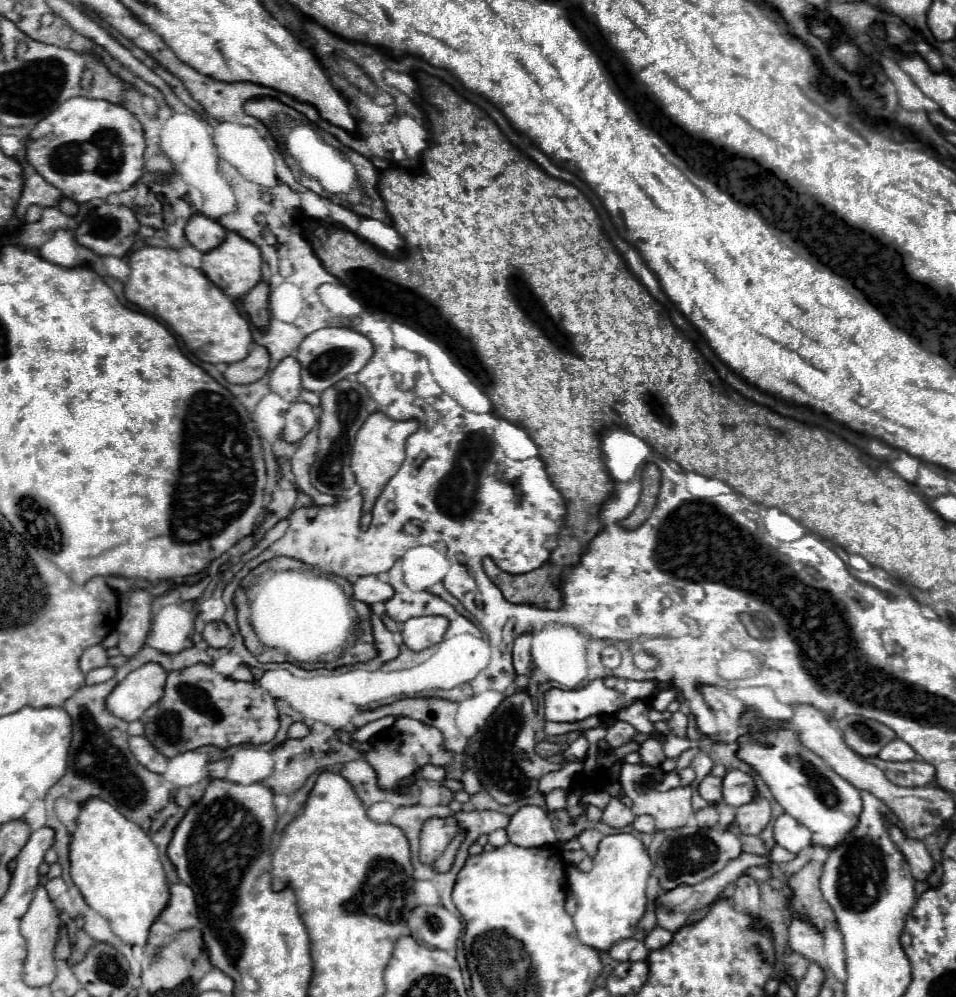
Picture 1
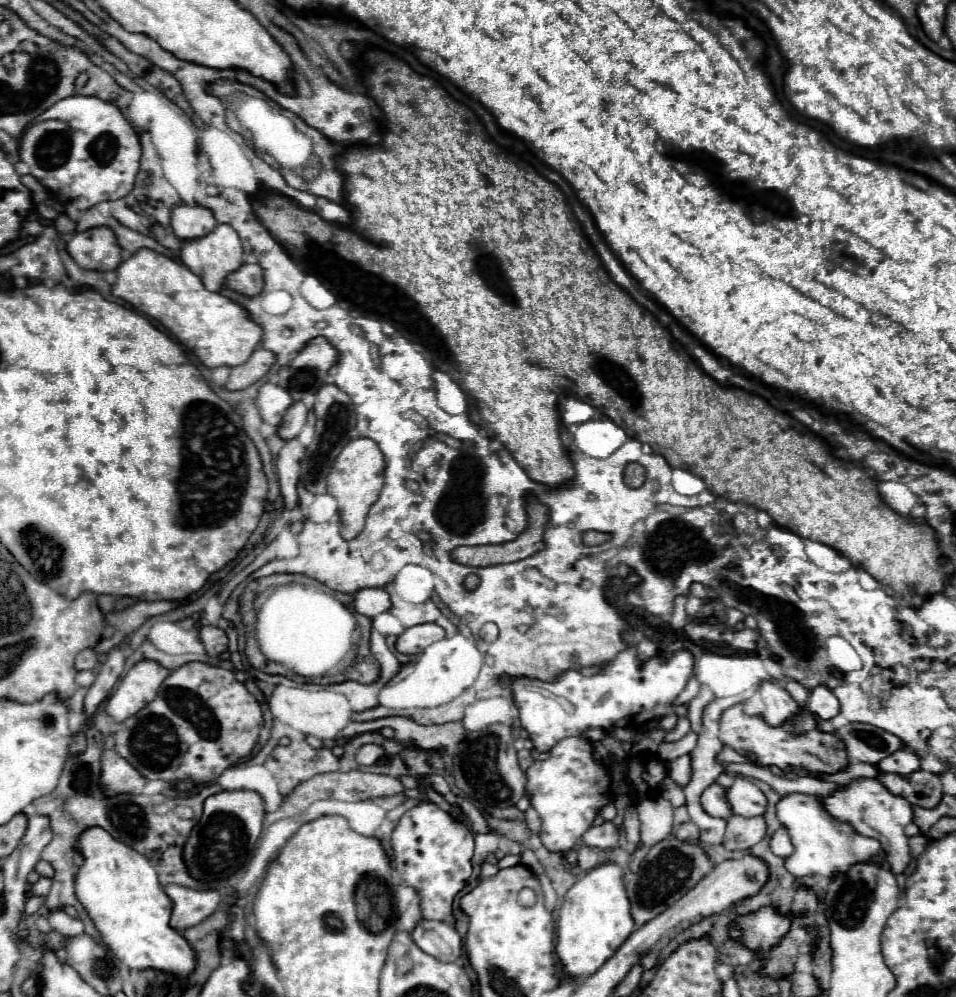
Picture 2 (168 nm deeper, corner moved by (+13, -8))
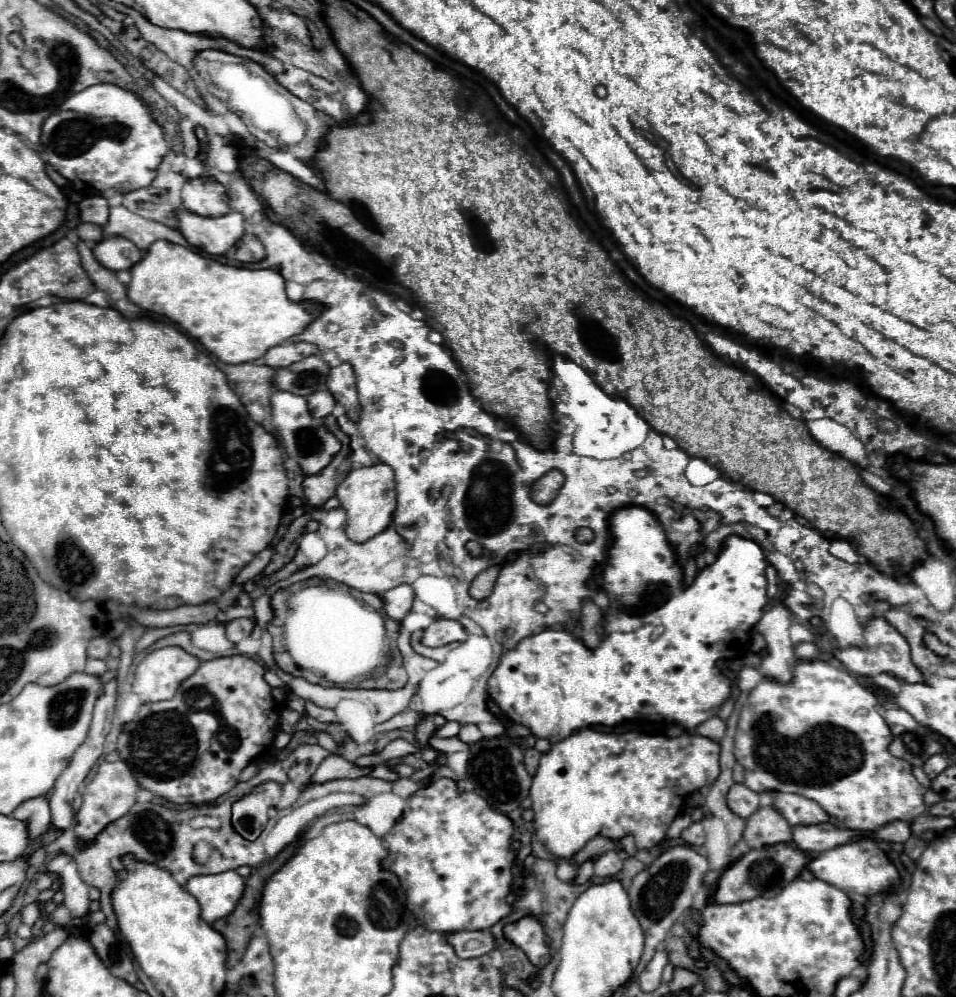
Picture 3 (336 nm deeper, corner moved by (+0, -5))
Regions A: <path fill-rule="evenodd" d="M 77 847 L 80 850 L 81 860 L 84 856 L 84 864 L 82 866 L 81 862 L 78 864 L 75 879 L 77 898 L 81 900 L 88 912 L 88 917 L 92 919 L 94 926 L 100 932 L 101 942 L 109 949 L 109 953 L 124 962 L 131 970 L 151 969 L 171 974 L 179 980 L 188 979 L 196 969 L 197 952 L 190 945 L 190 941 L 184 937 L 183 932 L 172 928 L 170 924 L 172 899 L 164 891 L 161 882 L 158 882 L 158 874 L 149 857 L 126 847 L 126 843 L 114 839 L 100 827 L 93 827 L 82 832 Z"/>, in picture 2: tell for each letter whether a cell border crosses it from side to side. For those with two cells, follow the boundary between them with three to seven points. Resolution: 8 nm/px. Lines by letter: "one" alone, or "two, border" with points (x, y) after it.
A: one

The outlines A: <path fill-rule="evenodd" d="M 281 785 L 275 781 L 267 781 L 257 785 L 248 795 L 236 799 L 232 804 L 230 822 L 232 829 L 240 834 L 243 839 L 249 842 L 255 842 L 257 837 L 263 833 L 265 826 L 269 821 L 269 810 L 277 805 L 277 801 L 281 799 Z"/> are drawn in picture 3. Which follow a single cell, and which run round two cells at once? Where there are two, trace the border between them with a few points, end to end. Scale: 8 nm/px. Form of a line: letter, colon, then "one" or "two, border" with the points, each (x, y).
A: one

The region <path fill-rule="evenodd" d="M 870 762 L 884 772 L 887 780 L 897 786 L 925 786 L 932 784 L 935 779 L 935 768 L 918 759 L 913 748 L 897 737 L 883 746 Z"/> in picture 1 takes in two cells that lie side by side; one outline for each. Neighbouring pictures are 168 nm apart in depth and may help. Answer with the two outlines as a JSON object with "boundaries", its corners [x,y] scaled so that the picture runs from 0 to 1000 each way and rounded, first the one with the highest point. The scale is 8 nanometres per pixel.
{"boundaries":[[[[938,739],[924,748],[916,759],[930,764],[947,764],[960,761],[959,755],[955,753],[955,750],[945,742],[938,741]]],[[[912,759],[910,764],[925,774],[928,782],[938,788],[960,789],[975,786],[978,770],[963,761],[947,764],[930,764]]]]}

